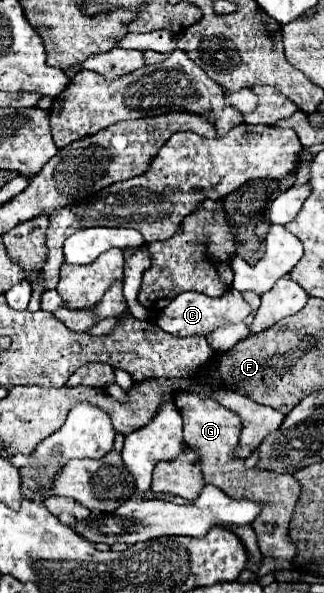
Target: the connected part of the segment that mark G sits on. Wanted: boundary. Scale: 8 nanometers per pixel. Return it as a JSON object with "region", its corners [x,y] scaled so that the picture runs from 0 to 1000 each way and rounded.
{"region":[[[546,661],[540,664],[540,685],[565,702],[565,722],[571,722],[571,745],[614,762],[620,796],[639,816],[676,820],[676,826],[701,830],[725,843],[812,843],[818,857],[812,867],[799,867],[775,890],[793,901],[793,921],[812,938],[830,938],[849,944],[855,961],[904,961],[910,948],[910,917],[886,911],[886,890],[892,874],[904,867],[904,857],[917,850],[929,820],[917,809],[892,799],[849,799],[849,796],[812,796],[812,793],[756,793],[750,779],[738,772],[719,772],[713,762],[725,759],[744,732],[744,708],[701,688],[664,681],[651,671],[627,671],[614,664],[577,664]]]}

